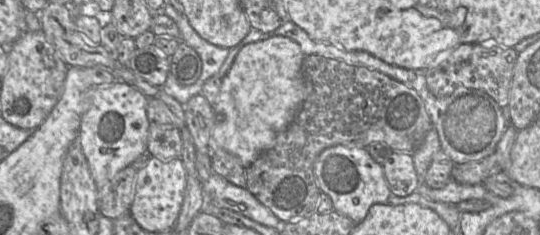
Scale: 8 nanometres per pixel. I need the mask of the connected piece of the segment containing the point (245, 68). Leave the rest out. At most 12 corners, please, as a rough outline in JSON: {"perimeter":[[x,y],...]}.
{"perimeter":[[275,35],[222,78],[209,150],[247,168],[307,95],[305,54]]}

